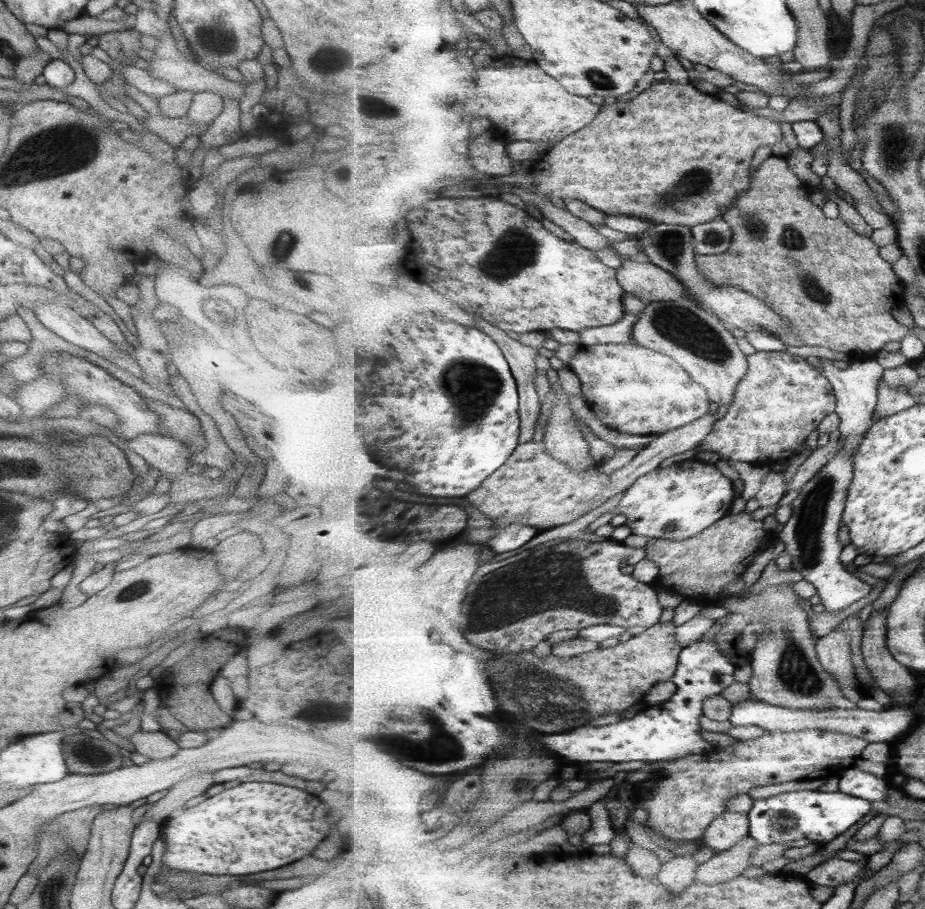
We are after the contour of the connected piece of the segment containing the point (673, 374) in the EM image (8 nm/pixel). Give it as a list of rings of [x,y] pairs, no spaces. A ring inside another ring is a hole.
[[[636,341],[630,344],[597,344],[593,347],[582,345],[570,368],[581,378],[586,399],[602,422],[628,434],[663,435],[665,432],[692,424],[706,416],[712,408],[708,389],[695,381],[673,356],[646,348]]]

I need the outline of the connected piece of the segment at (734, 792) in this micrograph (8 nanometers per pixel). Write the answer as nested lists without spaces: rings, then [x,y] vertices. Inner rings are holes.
[[[803,730],[802,732],[766,732],[756,739],[739,740],[739,743],[724,748],[715,747],[704,760],[684,771],[665,775],[651,772],[633,781],[636,802],[644,803],[648,809],[649,819],[644,824],[654,842],[658,837],[664,840],[690,840],[701,843],[707,828],[729,810],[729,800],[738,795],[745,795],[756,786],[782,784],[790,781],[804,781],[816,778],[832,778],[840,776],[854,768],[858,759],[862,758],[868,748],[869,740],[858,738],[845,732],[833,730]]]

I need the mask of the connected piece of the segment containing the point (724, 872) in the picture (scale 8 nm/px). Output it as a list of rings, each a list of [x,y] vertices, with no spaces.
[[[752,835],[742,840],[734,848],[719,852],[708,862],[704,863],[697,874],[697,881],[709,885],[720,884],[734,880],[744,875],[744,872],[753,866],[754,851],[762,844]]]

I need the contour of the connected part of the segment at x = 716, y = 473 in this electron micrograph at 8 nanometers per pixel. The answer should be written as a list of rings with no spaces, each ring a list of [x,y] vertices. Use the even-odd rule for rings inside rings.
[[[689,456],[685,461],[660,467],[639,478],[620,501],[618,512],[628,518],[626,524],[633,534],[688,541],[732,514],[735,492],[735,481],[724,476],[714,462]]]

